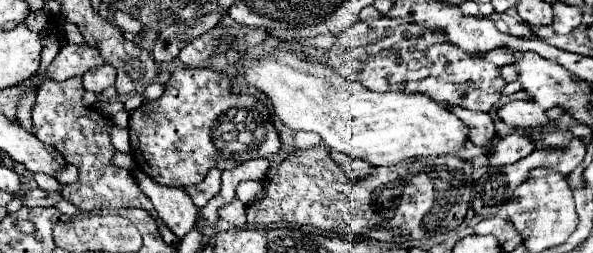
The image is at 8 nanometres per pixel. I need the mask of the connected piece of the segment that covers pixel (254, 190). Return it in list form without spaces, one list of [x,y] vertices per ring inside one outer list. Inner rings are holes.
[[[242,182],[236,190],[236,198],[240,198],[244,204],[256,202],[262,198],[262,182]]]

